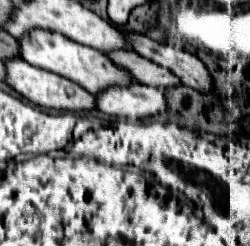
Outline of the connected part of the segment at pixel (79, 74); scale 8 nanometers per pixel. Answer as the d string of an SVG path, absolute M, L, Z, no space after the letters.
M34 28L34 30L26 32L22 38L18 38L18 46L20 46L20 58L26 60L28 64L56 72L56 74L80 84L82 88L86 88L92 94L96 94L96 90L104 90L104 86L112 86L112 82L120 82L120 86L128 86L128 82L134 82L134 78L128 72L114 66L100 50L82 46L58 32Z

